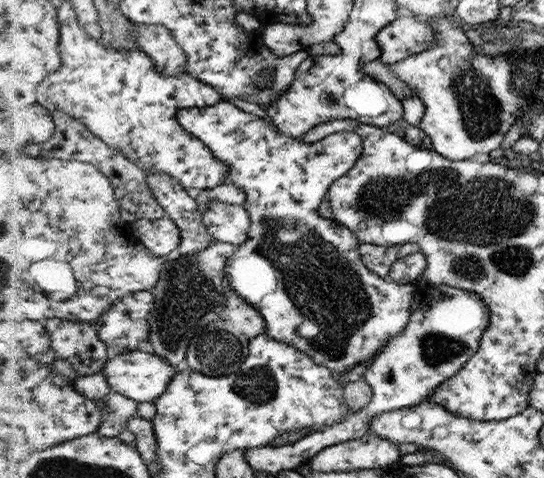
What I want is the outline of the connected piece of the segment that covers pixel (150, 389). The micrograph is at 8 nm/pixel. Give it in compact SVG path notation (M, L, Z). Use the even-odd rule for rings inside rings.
M142 350L122 352L121 355L109 359L104 369L109 383L113 389L129 396L130 399L139 403L157 402L160 397L169 391L175 376L180 369L176 368L169 360L162 358L156 353L148 353Z

